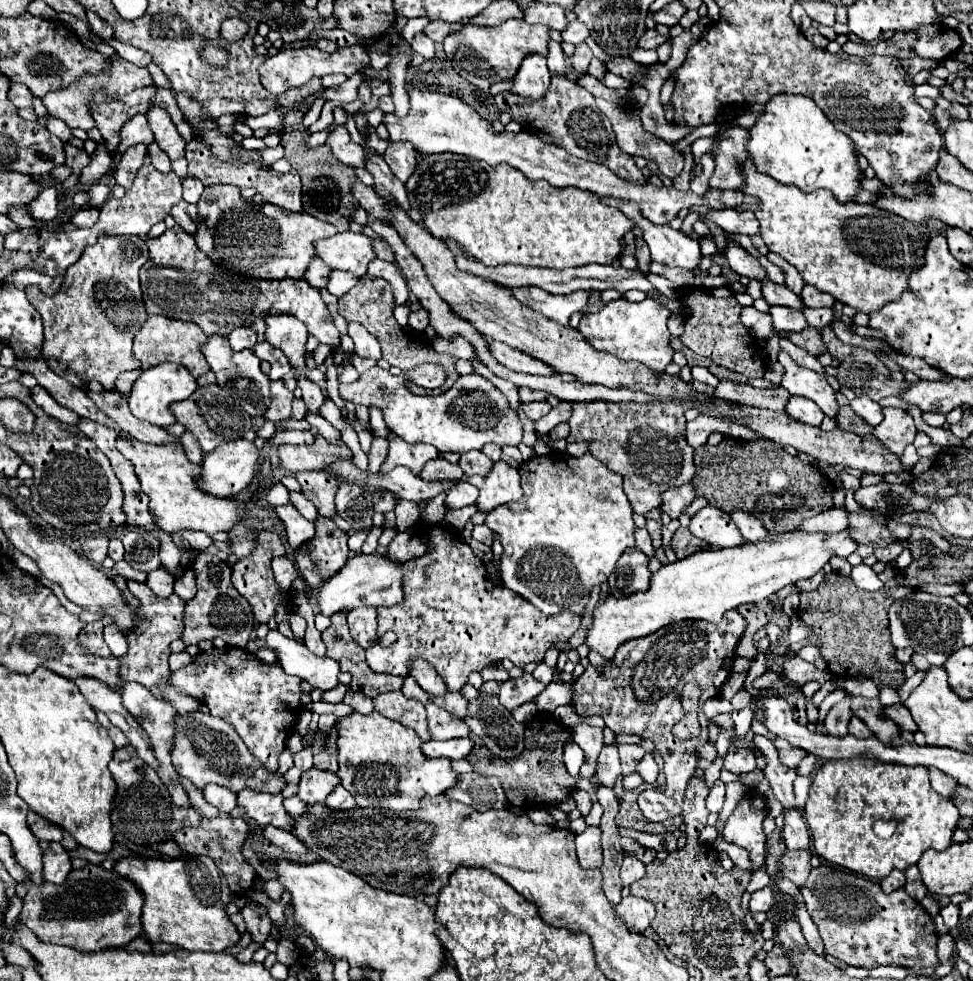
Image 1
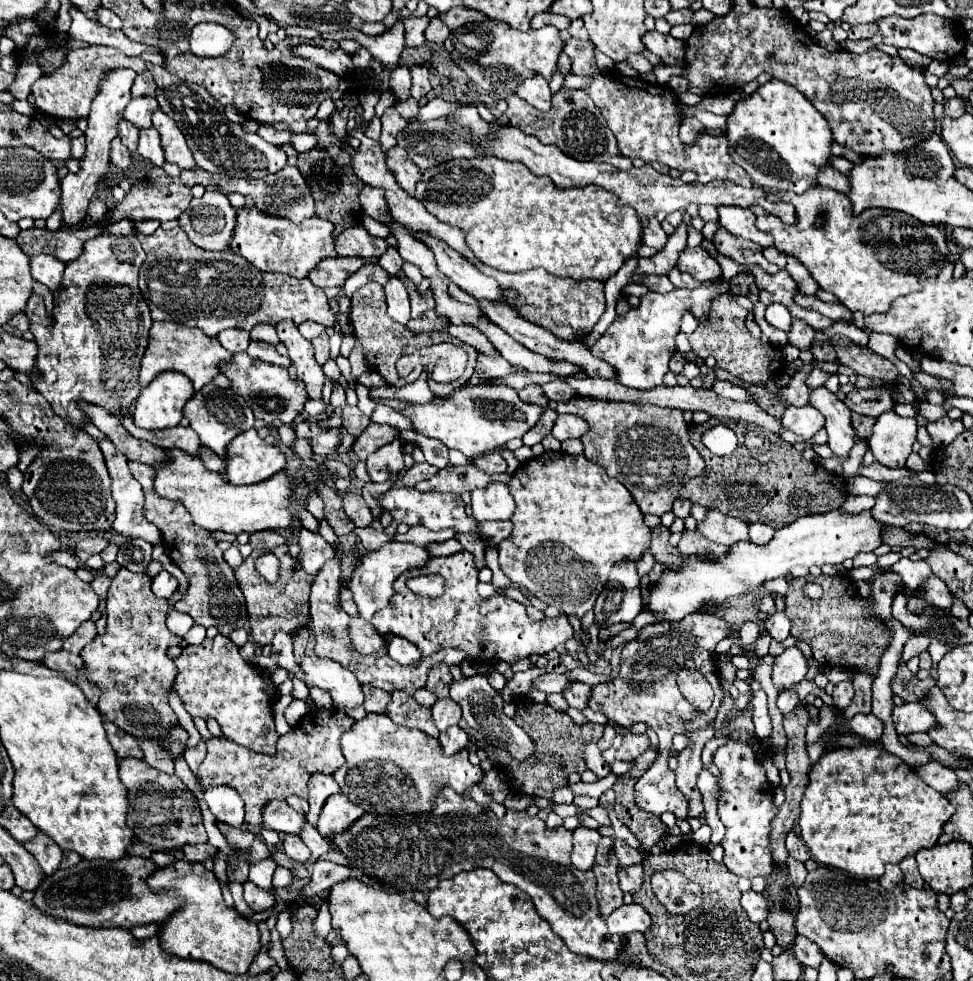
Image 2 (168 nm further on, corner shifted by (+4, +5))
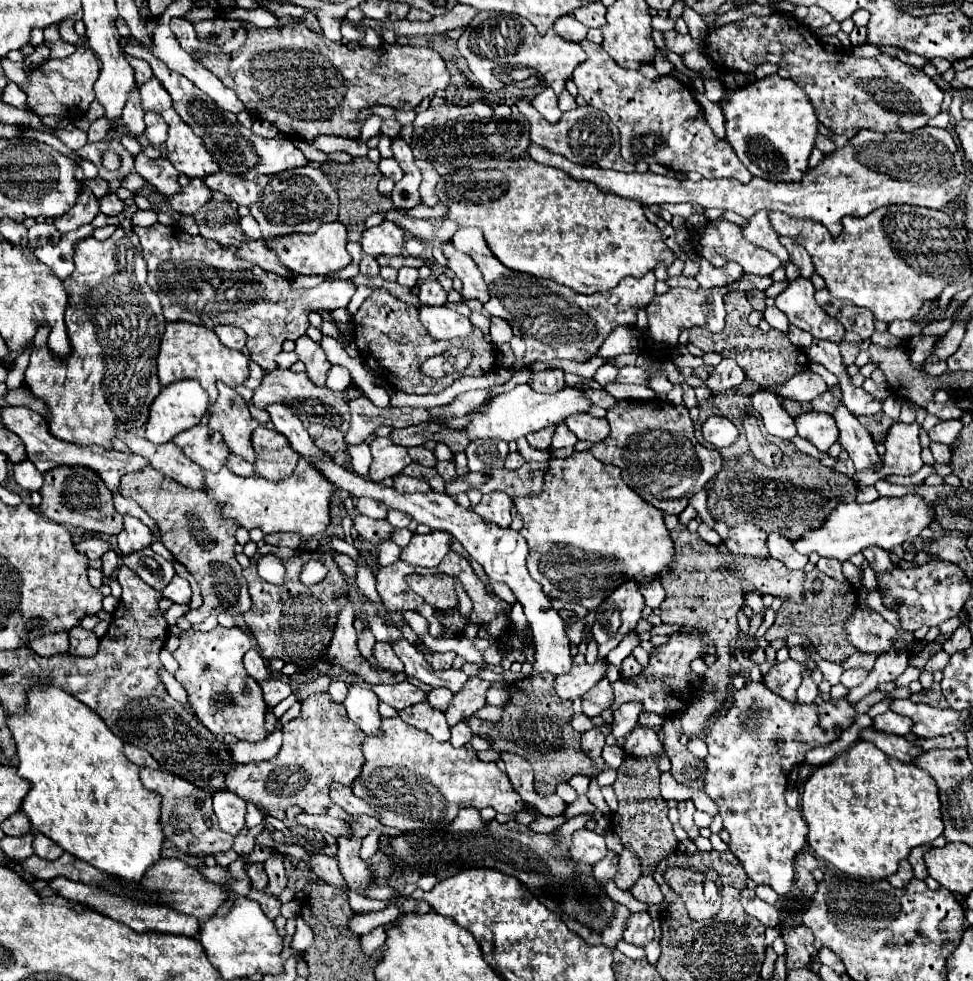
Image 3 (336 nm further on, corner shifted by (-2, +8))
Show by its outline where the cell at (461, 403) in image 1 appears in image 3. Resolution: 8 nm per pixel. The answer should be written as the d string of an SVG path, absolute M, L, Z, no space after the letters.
M517 385L511 391L491 397L491 401L479 407L481 411L469 411L465 415L469 423L463 427L463 433L467 435L469 441L477 441L477 439L517 441L519 437L525 437L533 431L539 431L553 423L561 423L573 413L585 413L589 407L591 407L589 399L581 391L571 387L565 387L553 395L543 395L543 393L535 393L529 385Z

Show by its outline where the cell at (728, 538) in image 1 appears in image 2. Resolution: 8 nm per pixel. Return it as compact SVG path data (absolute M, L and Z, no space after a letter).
M707 510L707 518L699 522L697 530L711 542L733 546L737 542L749 542L749 530L743 520L721 514L719 510Z

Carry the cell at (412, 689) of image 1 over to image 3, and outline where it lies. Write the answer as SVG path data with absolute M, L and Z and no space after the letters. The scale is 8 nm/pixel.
M437 687L437 689L431 689L431 693L427 695L427 701L429 701L435 709L445 711L445 709L447 709L447 705L449 705L449 701L451 701L451 697L453 697L453 693L451 693L449 689Z

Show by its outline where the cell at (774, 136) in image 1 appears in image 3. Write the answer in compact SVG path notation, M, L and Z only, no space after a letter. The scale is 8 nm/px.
M779 75L755 79L731 95L723 107L723 115L727 141L751 175L771 181L799 181L807 173L821 123L807 93L799 89L793 79Z

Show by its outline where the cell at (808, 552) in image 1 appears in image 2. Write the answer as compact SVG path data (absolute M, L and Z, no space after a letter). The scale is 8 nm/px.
M831 510L825 514L809 514L797 518L793 524L777 530L769 546L739 542L727 556L717 560L683 556L681 570L663 572L661 580L651 588L651 614L655 614L659 622L677 622L689 614L703 610L703 606L709 602L719 604L739 594L757 592L765 580L785 576L793 566L841 564L845 558L855 558L855 554L859 552L873 552L877 546L881 546L883 528L885 524L875 520L871 516L871 510L863 510L859 514Z

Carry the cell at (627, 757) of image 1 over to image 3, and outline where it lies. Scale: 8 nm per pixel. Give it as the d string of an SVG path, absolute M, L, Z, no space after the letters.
M637 725L623 741L625 755L659 755L663 745L657 739L657 733L645 725Z

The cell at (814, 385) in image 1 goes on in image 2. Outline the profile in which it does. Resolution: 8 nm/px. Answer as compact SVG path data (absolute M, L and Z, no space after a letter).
M825 386L817 388L811 392L811 406L815 406L823 416L825 416L825 430L829 436L829 448L833 450L835 456L849 456L857 432L853 430L851 424L851 412L847 406Z

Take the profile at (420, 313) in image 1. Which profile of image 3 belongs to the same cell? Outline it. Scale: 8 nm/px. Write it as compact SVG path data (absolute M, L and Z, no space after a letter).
M425 279L419 285L419 301L423 305L445 305L447 301L447 291L441 287L439 281Z

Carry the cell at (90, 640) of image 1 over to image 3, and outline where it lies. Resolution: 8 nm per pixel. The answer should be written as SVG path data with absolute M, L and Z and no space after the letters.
M75 627L69 631L69 653L71 655L93 655L97 651L97 635L91 629Z

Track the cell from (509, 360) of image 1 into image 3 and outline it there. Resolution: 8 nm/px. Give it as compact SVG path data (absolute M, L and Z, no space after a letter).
M423 305L421 311L419 311L419 319L435 339L467 337L475 329L473 323L467 317L463 317L457 311L447 309L447 307L427 307L427 305Z

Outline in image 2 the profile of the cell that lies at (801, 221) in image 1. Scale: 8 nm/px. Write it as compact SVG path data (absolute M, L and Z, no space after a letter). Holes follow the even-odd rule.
M813 186L805 194L777 192L771 194L769 200L771 198L793 204L797 208L797 222L785 226L779 218L767 216L757 218L757 228L775 238L775 248L779 252L801 260L817 284L835 294L841 304L849 306L853 312L863 312L865 316L887 312L895 298L917 292L921 288L921 278L939 274L939 270L943 270L941 264L949 260L945 230L913 220L907 214L869 208L855 216L845 194L823 186ZM819 216L825 218L821 228L813 224Z

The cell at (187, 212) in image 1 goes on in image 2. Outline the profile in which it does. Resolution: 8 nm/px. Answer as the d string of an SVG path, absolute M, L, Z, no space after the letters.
M207 190L201 198L193 198L179 218L179 226L195 246L217 252L229 250L235 224L237 210L229 204L225 194L215 190Z

